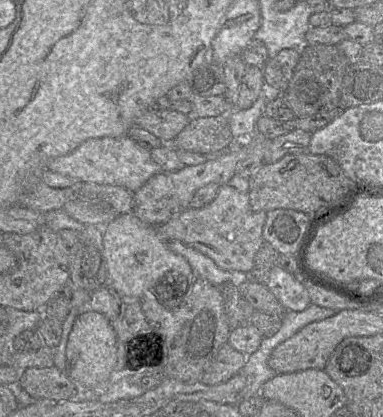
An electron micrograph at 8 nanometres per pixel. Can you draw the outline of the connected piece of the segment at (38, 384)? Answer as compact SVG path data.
M55 366L26 369L22 372L17 387L34 401L69 401L74 394L74 384Z

